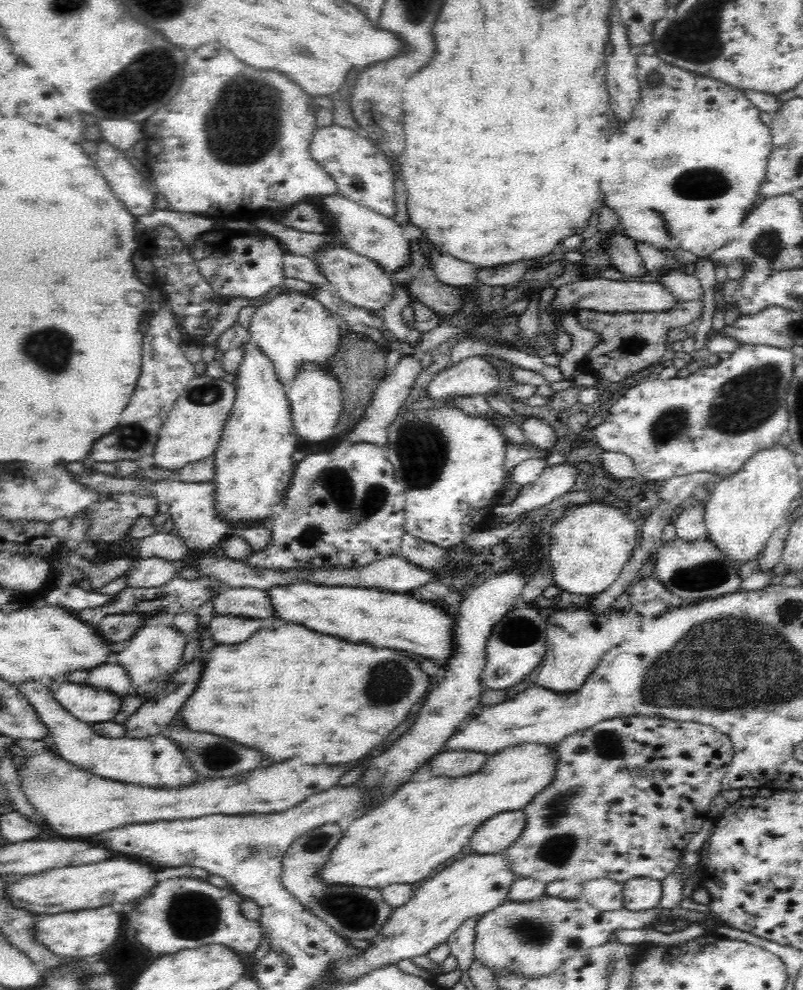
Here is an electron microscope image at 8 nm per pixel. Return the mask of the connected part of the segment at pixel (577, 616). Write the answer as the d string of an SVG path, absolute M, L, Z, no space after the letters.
M576 606L554 609L546 624L547 653L538 668L539 686L554 692L578 690L608 650L624 642L628 633L642 628L648 620L656 617L658 616L646 617L633 607L626 611L618 611L611 607L604 614L595 614L591 609Z

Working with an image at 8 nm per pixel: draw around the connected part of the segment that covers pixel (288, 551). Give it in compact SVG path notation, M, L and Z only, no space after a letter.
M357 442L352 443L350 450L346 450L342 456L334 458L333 450L325 452L314 452L308 454L306 458L296 463L295 471L290 481L288 492L286 495L286 503L283 512L272 520L264 520L262 526L268 526L271 529L271 543L262 550L254 551L253 555L245 558L245 563L256 568L265 568L278 571L299 570L298 568L307 568L308 570L317 570L316 568L353 568L366 566L370 562L382 560L387 556L394 556L402 553L401 545L402 538L406 534L405 529L405 514L404 514L404 493L403 487L399 485L399 481L395 478L395 470L393 464L388 460L388 449L378 446L372 442Z

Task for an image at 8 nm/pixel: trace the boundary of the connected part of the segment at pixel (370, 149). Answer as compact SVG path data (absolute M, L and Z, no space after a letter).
M335 124L318 127L313 130L309 151L312 158L336 181L337 193L340 196L352 199L384 216L394 217L394 170L386 157L362 132Z

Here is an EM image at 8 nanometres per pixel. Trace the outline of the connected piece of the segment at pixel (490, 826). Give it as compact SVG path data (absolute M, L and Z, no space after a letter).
M522 810L491 816L472 834L472 850L478 854L494 854L508 849L524 832L526 821Z

